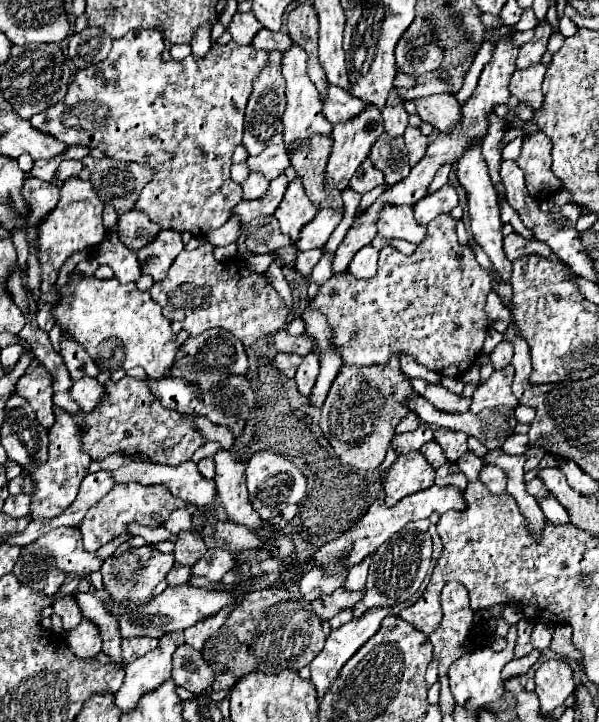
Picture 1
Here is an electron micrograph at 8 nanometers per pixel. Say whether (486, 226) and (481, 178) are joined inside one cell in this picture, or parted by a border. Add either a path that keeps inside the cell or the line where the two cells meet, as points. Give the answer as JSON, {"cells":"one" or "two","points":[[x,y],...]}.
{"cells":"one","points":[[480,202]]}

